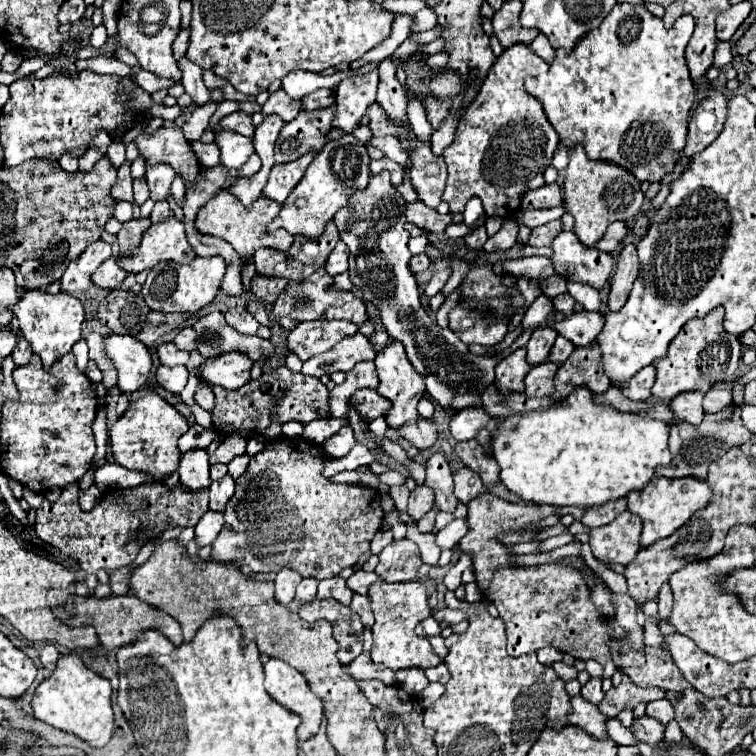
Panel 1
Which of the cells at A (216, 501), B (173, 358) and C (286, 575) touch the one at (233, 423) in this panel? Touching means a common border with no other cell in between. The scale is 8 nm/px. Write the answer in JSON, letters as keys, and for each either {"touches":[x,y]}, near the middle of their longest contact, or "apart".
{"A":"apart","B":"apart","C":"apart"}

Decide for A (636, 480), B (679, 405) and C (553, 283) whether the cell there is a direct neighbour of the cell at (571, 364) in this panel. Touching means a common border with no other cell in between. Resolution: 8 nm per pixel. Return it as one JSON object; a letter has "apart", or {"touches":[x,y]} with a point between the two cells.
{"A":{"touches":[580,386]},"B":"apart","C":"apart"}

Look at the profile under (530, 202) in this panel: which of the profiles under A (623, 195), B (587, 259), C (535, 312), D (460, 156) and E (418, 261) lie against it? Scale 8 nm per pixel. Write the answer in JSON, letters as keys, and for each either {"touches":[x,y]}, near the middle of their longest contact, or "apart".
{"A":{"touches":[562,194]},"B":"apart","C":"apart","D":{"touches":[521,200]},"E":"apart"}

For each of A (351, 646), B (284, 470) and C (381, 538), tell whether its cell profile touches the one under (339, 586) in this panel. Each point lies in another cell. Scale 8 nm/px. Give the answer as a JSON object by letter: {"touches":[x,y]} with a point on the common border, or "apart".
{"A":{"touches":[335,601]},"B":{"touches":[329,577]},"C":"apart"}

